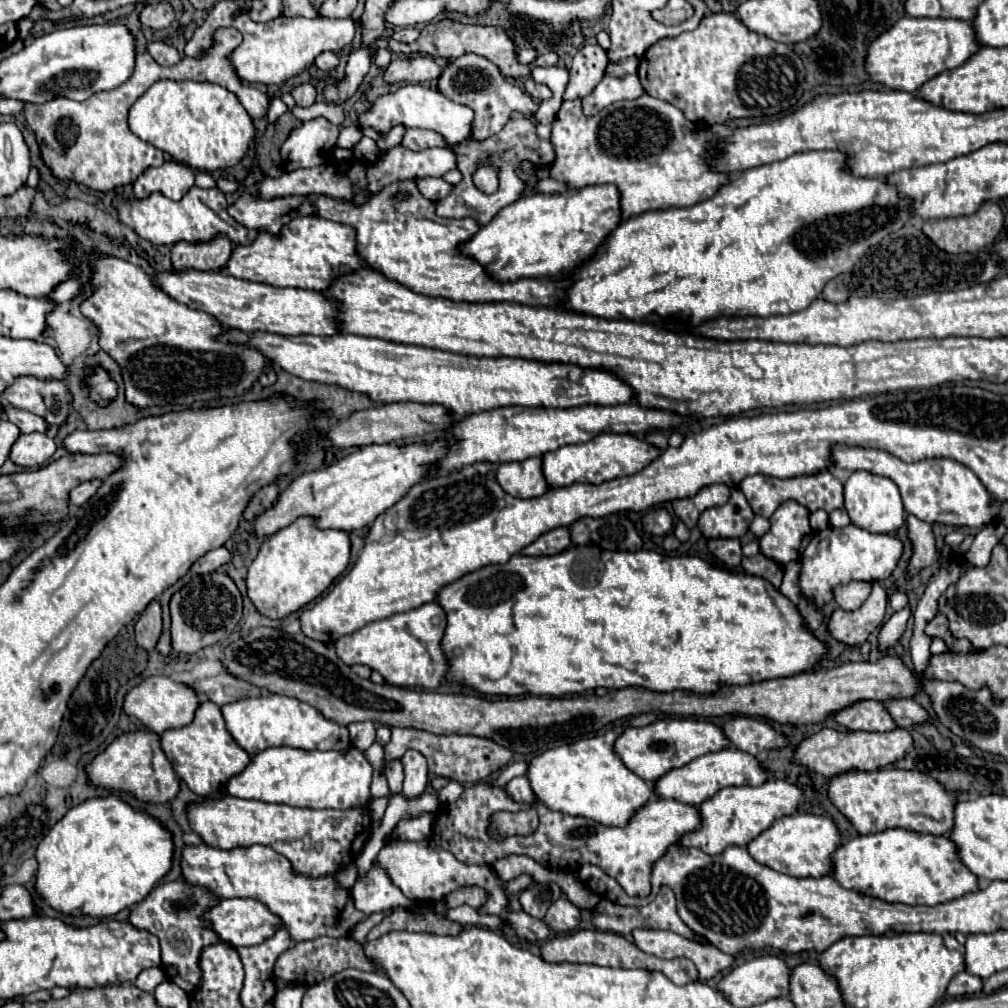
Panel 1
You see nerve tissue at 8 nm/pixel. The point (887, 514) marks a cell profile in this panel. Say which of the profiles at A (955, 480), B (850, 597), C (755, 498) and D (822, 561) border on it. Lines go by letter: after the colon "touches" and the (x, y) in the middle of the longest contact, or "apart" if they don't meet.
A: touches (890, 479)
B: apart
C: touches (843, 495)
D: touches (869, 531)

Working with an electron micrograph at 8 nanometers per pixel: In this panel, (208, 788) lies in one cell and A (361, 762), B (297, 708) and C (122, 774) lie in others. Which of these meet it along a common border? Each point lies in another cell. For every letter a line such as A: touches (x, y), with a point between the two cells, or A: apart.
A: touches (234, 776)
B: touches (231, 734)
C: touches (168, 758)

